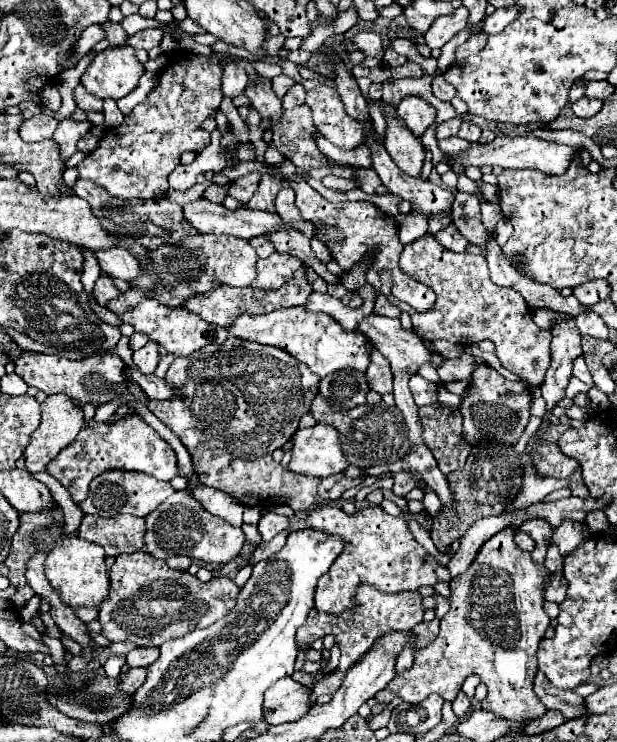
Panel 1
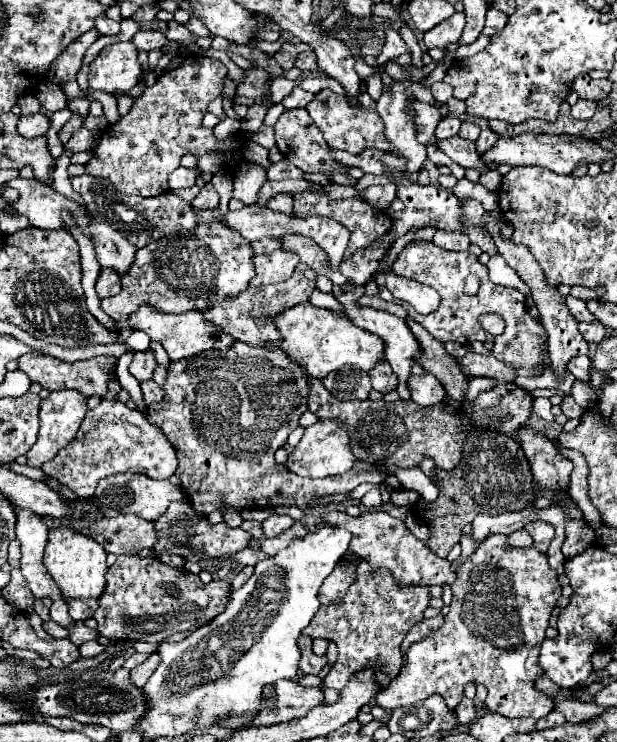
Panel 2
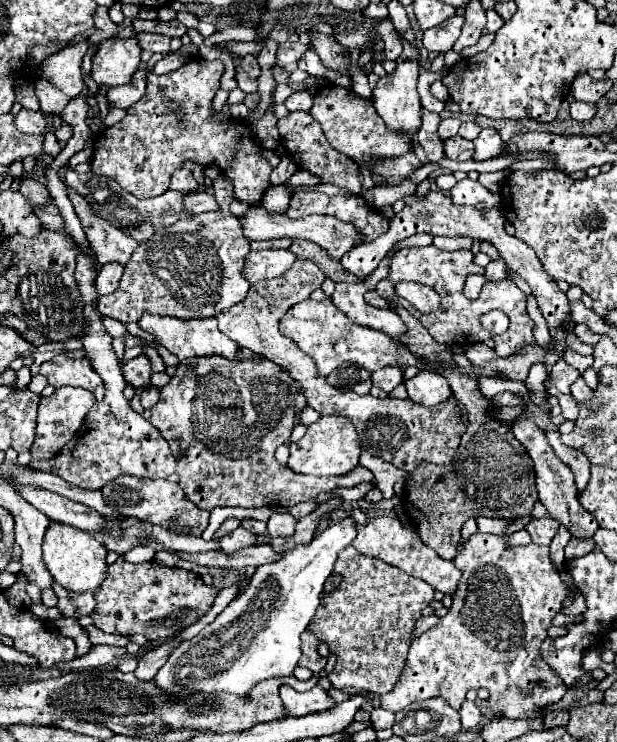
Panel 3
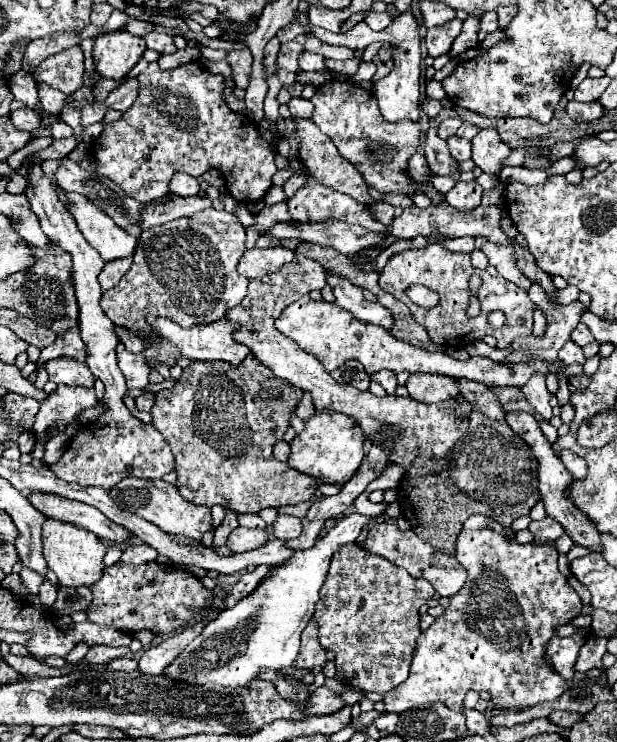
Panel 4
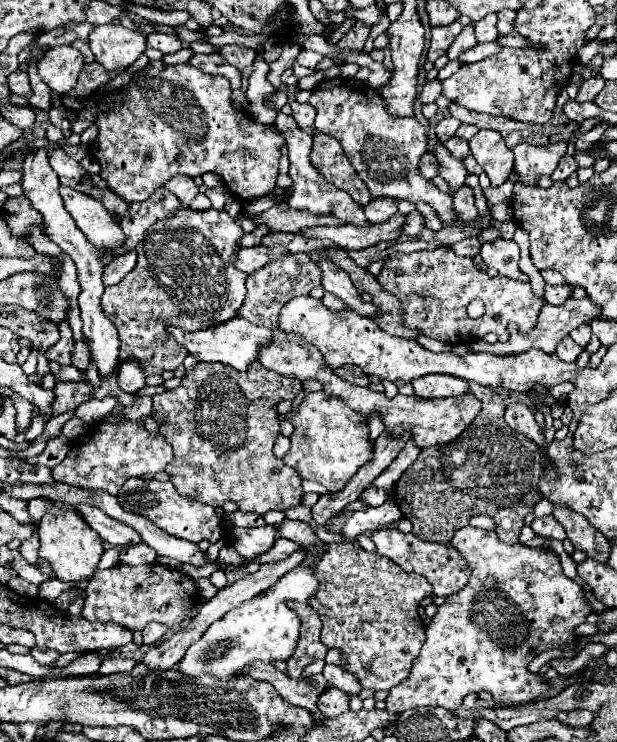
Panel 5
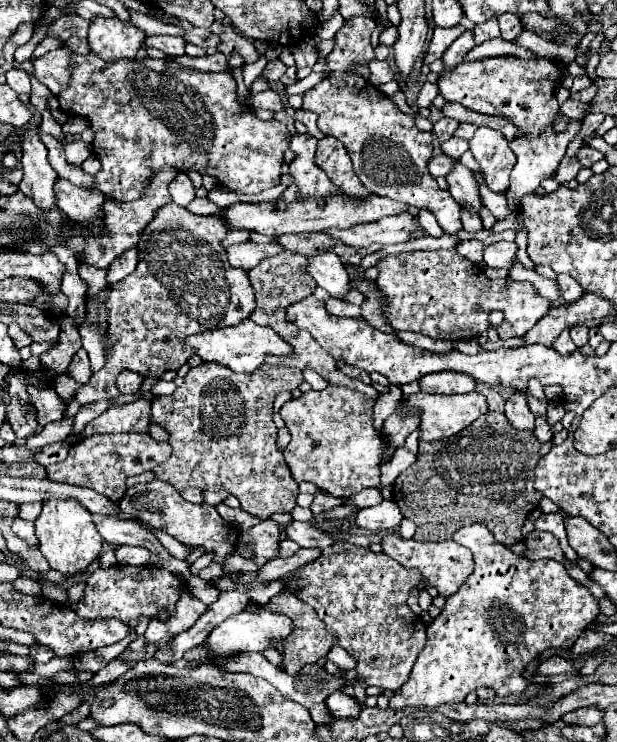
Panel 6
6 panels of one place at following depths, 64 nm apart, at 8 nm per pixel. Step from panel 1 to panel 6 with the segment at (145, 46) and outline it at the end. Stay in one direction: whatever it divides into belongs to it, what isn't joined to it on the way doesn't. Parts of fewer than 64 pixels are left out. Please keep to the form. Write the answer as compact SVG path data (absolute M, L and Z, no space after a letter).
M148 36L146 44L162 50L166 56L182 56L184 54L184 38L180 36Z

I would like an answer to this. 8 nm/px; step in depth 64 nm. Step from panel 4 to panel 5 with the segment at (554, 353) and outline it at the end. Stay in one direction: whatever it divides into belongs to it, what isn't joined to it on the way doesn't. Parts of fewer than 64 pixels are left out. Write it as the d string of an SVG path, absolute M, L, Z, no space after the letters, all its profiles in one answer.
M584 298L584 300L566 300L562 306L552 306L552 304L544 304L542 312L540 312L540 318L538 318L538 324L526 332L526 334L516 334L512 336L508 342L496 342L496 344L488 344L484 340L476 340L472 342L472 350L474 352L490 352L490 354L516 354L516 352L524 352L524 350L530 350L530 348L542 348L542 350L548 350L548 352L554 352L556 350L556 344L568 336L568 332L584 322L590 322L594 318L600 316L600 308L596 304L592 304L590 298Z

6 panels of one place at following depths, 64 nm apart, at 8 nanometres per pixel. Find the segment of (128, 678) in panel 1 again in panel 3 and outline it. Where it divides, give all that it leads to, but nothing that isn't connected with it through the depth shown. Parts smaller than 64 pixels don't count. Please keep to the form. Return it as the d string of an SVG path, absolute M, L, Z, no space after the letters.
M182 640L166 642L166 644L158 646L158 648L150 650L150 652L144 652L144 654L140 656L138 668L136 668L136 672L134 672L134 674L136 674L136 678L138 678L138 680L142 680L142 682L152 680L152 678L156 676L158 668L168 660L168 654L172 654L172 648L176 648L176 646L180 646L180 644L182 644Z

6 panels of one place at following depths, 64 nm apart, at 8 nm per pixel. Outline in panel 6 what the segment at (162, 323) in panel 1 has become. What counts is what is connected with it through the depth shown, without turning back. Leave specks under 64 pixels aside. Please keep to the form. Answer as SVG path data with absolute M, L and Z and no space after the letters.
M244 320L244 324L238 324L232 328L194 334L186 340L186 344L196 346L198 356L204 362L216 362L216 364L228 366L234 372L254 372L266 364L266 356L270 356L270 354L278 354L278 356L290 356L292 354L292 346L286 340L282 340L272 328L258 326L252 320Z

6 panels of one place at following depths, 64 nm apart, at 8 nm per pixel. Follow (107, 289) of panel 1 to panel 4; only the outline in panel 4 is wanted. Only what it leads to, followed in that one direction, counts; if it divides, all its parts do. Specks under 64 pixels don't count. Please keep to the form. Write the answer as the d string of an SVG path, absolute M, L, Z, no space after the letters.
M128 256L128 258L118 258L118 260L110 260L110 262L106 262L104 270L100 272L100 286L102 286L102 290L114 288L114 286L120 282L120 278L122 278L122 276L128 272L130 262L132 262L132 256Z

